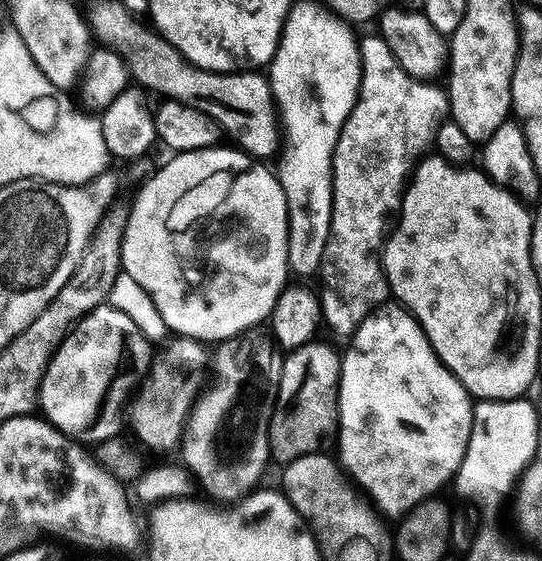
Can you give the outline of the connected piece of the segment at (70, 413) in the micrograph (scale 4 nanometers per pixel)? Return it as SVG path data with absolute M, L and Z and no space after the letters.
M110 305L95 307L67 332L59 348L48 360L47 367L43 370L43 379L39 382L38 410L42 418L52 423L62 435L70 435L76 441L87 441L83 440L87 438L93 439L92 441L104 440L112 434L113 429L103 420L103 407L107 411L115 411L125 403L125 395L123 399L121 392L111 391L111 386L115 383L115 374L119 371L121 386L127 387L131 382L132 386L146 372L152 358L152 344L125 313Z

